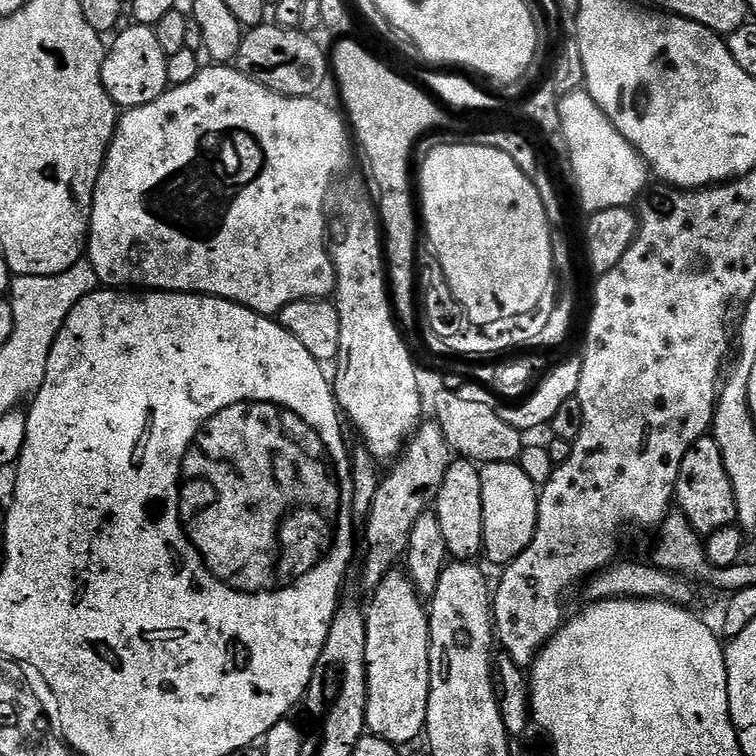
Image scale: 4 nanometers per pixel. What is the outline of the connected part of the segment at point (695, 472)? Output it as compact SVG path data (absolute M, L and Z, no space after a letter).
M711 435L702 437L682 458L682 470L678 470L675 503L679 511L690 522L690 526L701 537L708 537L712 532L730 528L736 524L736 507L734 506L734 486L730 486L730 474L722 466L722 450L718 450Z

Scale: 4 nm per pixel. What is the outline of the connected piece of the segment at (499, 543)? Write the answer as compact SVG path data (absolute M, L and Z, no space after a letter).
M494 462L480 468L482 478L482 518L484 519L483 555L489 556L499 566L512 563L530 542L536 533L538 485L530 482L516 462Z

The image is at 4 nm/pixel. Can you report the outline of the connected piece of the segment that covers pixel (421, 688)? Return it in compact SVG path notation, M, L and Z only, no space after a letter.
M393 570L388 573L388 577L381 582L371 593L372 601L366 604L366 662L368 677L368 705L365 708L365 718L367 720L367 731L373 736L382 738L386 742L401 746L411 745L416 735L425 731L424 723L426 722L426 710L428 709L428 699L430 698L430 654L428 653L428 618L429 609L426 607L425 601L422 599L416 587L412 585L412 581L408 579L403 571Z

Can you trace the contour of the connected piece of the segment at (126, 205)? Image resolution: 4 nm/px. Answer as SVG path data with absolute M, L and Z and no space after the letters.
M234 66L201 67L197 76L186 85L169 87L168 91L154 98L154 102L127 109L117 119L116 133L108 147L98 186L94 190L92 217L88 223L86 259L94 266L97 281L108 290L196 292L200 296L217 296L271 317L290 306L290 302L331 297L336 291L336 265L326 243L324 203L328 200L332 179L348 164L348 140L350 144L345 117L337 112L330 105L323 104L320 98L278 94L246 78L246 74Z

